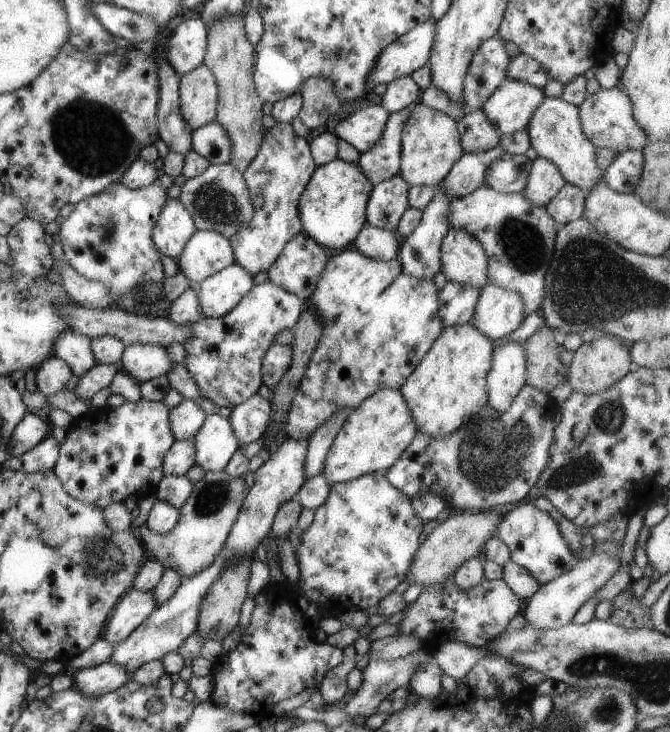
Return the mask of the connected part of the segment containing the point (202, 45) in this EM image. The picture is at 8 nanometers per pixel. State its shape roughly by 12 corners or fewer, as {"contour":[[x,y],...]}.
{"contour":[[174,25],[166,57],[180,76],[203,65],[207,26]]}

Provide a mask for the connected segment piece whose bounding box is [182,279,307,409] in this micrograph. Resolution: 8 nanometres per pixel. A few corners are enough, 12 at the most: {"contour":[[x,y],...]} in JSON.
{"contour":[[268,279],[192,325],[182,362],[234,409],[264,391],[264,356],[306,300]]}

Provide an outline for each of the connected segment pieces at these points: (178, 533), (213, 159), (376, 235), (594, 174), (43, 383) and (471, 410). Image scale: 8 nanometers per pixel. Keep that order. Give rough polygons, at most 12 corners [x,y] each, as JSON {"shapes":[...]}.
{"shapes":[[[206,471],[172,530],[136,533],[183,578],[212,564],[240,515],[245,478]],[[215,121],[192,132],[192,150],[228,163],[232,140]],[[367,224],[352,247],[388,261],[399,255],[397,228]],[[560,98],[528,127],[538,156],[588,194],[603,183],[580,108]],[[56,355],[36,371],[46,397],[66,387],[74,372]],[[442,330],[399,388],[417,432],[444,437],[489,405],[494,341]]]}

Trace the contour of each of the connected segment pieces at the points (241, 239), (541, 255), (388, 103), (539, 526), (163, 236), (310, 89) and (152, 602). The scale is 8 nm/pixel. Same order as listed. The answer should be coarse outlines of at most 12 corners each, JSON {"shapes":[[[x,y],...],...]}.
{"shapes":[[[291,124],[264,132],[243,173],[255,212],[229,239],[235,262],[268,270],[303,230],[316,168]],[[486,184],[449,225],[484,246],[493,285],[539,312],[559,226],[546,206]],[[410,75],[396,78],[382,96],[390,114],[420,102],[422,90]],[[532,500],[495,536],[541,585],[577,564],[558,522]],[[168,199],[154,226],[162,255],[178,260],[196,230],[186,206]],[[325,79],[302,84],[298,117],[310,131],[342,105]],[[133,587],[116,604],[101,638],[122,643],[158,606]]]}

